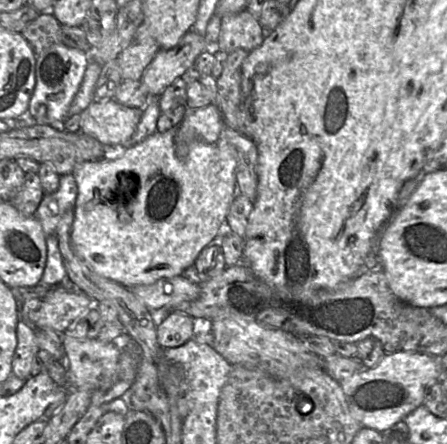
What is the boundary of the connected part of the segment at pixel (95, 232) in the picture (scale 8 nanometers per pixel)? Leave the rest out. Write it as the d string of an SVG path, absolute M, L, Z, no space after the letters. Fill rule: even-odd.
M174 127L164 133L156 131L141 143L127 148L122 156L114 160L102 158L100 160L83 162L72 173L78 190L71 232L71 243L74 251L97 275L114 281L126 288L138 285L150 285L160 279L183 275L188 268L195 264L201 251L224 230L226 216L237 195L235 178L236 161L233 156L227 152L221 152L217 143L210 144L202 140L197 140L188 145L188 155L185 158L179 158L176 155L175 142L177 130L178 127ZM122 182L125 184L123 189L129 187L129 182L132 185L132 190L128 188L128 193L123 193L123 196L117 193Z

